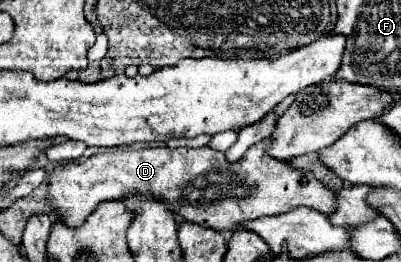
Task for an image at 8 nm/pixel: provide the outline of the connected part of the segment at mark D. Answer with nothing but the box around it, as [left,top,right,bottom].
[47,139,335,231]

